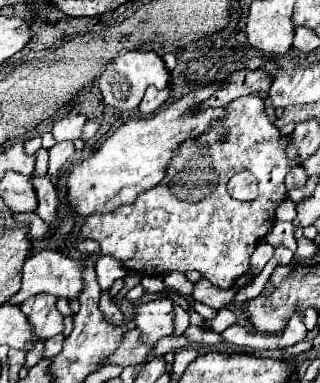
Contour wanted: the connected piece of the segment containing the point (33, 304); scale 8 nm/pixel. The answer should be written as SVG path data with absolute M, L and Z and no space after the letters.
M41 293L37 297L29 297L19 307L29 321L31 331L41 339L49 339L63 331L63 315L55 309L55 301L57 299L53 295Z

